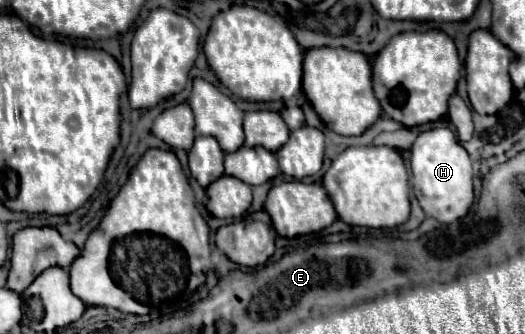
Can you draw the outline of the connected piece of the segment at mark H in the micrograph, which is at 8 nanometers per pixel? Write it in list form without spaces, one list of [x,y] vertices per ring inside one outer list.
[[[434,128],[422,132],[412,144],[410,168],[414,194],[426,212],[426,216],[436,218],[438,222],[450,224],[468,214],[474,202],[474,184],[472,184],[472,160],[468,152],[458,142],[456,134],[450,128]]]

